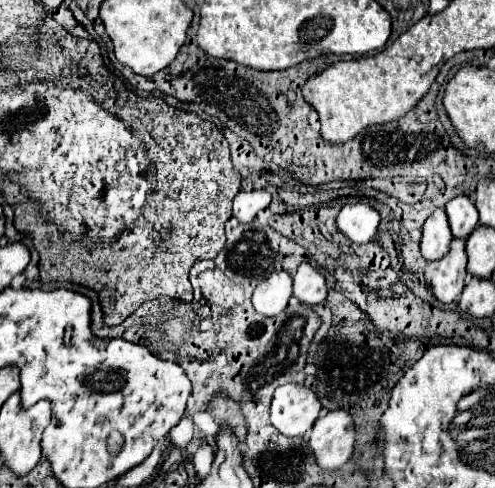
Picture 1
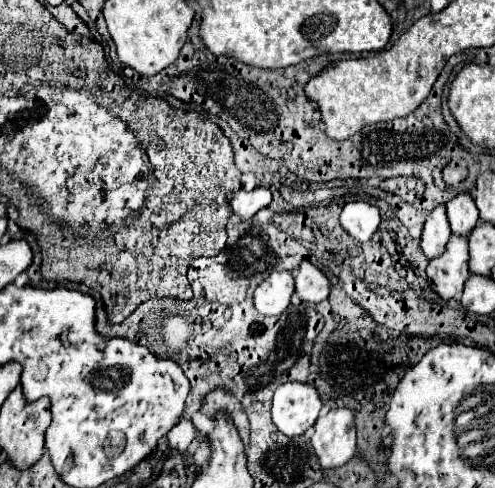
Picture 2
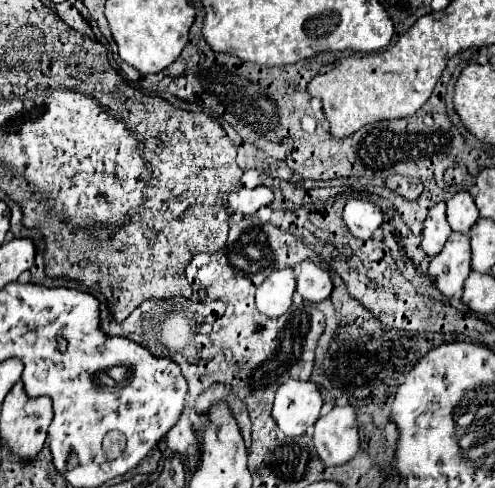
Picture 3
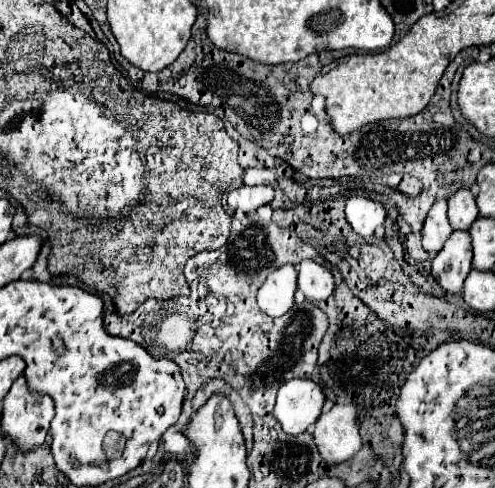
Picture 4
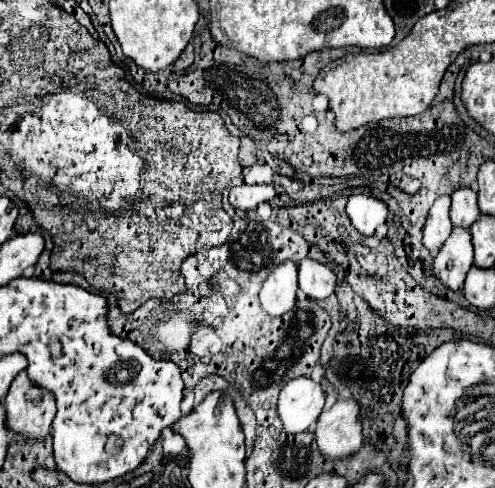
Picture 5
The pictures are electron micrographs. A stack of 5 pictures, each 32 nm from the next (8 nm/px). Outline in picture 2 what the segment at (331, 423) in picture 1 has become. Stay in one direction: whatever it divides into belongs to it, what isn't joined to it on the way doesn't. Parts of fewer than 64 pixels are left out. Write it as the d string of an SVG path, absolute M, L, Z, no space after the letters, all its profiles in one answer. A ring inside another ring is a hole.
M332 408L314 424L312 446L322 468L338 468L356 456L356 424L350 408Z

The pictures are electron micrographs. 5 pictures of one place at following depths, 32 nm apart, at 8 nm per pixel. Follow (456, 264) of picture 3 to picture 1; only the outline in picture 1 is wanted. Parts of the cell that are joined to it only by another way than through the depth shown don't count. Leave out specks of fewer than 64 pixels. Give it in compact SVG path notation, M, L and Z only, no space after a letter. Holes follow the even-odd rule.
M452 238L448 254L436 262L428 262L428 266L424 270L428 288L444 304L458 300L458 296L462 294L462 288L464 288L464 280L468 276L468 272L466 272L468 256L464 252L464 244L466 244L466 240Z

